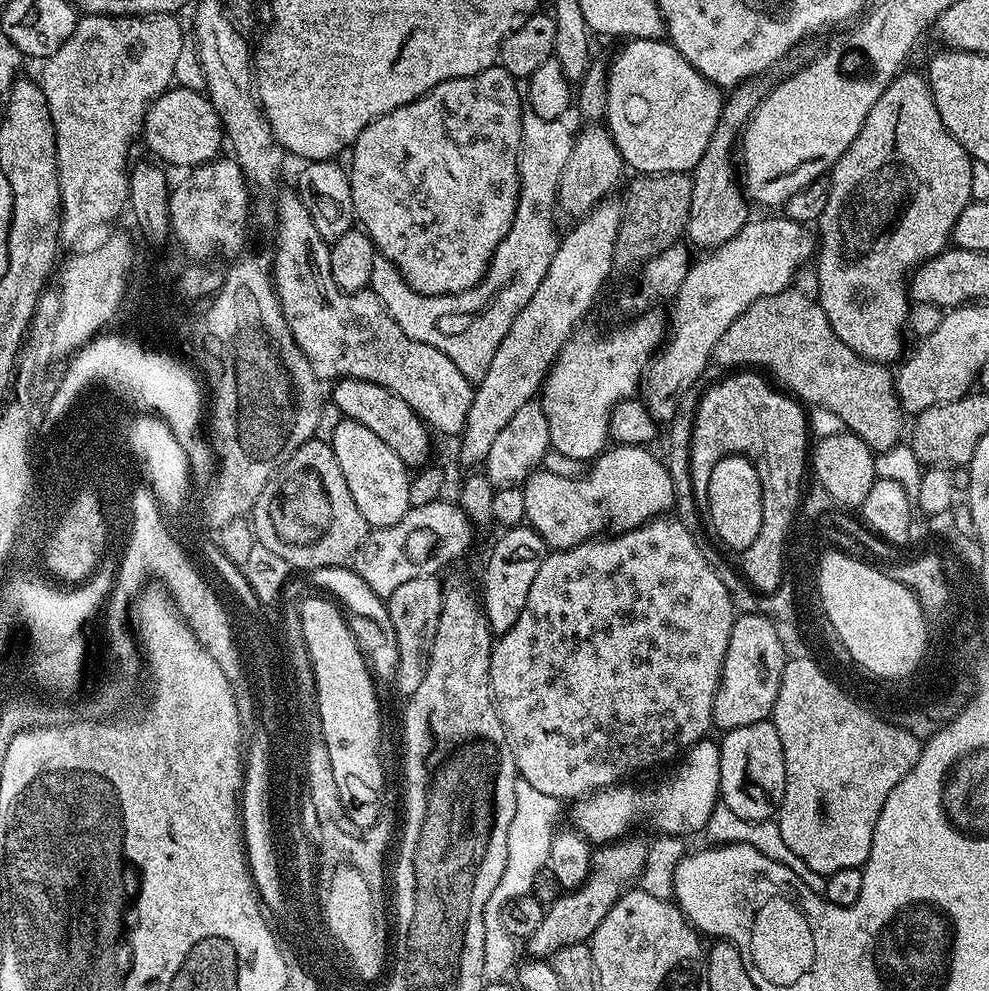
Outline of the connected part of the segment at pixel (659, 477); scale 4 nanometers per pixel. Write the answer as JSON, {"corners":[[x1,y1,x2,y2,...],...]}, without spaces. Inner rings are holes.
{"corners":[[617,444,600,453,591,461,590,467,582,477,559,476,556,472,537,470,524,481,524,498,527,527,533,528,544,540,549,549,573,548,587,540,595,540,605,534,629,532,632,528,642,526,647,520,654,520,673,511,674,486,663,459,655,456,652,450,644,446,626,446]]}

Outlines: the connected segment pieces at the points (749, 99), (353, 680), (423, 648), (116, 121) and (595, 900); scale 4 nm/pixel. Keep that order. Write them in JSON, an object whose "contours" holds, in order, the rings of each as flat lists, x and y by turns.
{"contours":[[[745,82,727,93,724,108,718,118,718,126,714,126,714,134,710,134,710,146,706,146,706,154,702,154,698,166,690,173,692,189,686,240,693,249,711,250,730,242,730,238,734,238,734,234,738,234,738,230,742,230,742,226,750,219,750,204,738,179,734,149,744,125,748,123,762,99,762,88,756,84,759,83]],[[312,594,309,600,304,600,300,604,298,617,301,620,302,634,308,634,308,649,312,655,312,660,316,660,316,677,318,677,318,710,324,711,324,733,326,734,326,750,332,752,330,756,331,769,334,772,334,782,338,786,338,796,341,799,345,814,350,818,350,822,358,830,365,830,380,817,382,811,382,797,385,795,384,790,384,768,380,765,380,704,376,701,378,689,372,681,372,676,367,670,366,662,363,660,363,654,356,643,356,637,352,635,352,629,348,626,345,613,331,599,325,598,320,594]],[[419,576,411,582,405,582,394,590,394,594,386,597,386,605,393,623,394,634,397,636,398,668,394,685,404,698,412,696,414,690,426,678,428,655,434,642,434,634,438,630,438,618,442,614,443,583,436,576]],[[84,14,77,19,74,34,66,38,66,42,52,56,43,61,44,73,38,76,40,88,46,94,46,102,50,106,50,118,56,131,56,165,58,166,58,178,60,179,60,239,65,245,80,240,91,228,99,224,108,224,120,211,125,211,128,204,128,178,130,175,130,163,128,164,128,147,132,139,141,135,144,126,144,113,148,111,149,104,156,97,168,91,173,83,175,74,175,63,186,43,184,32,176,21,175,15,167,16,94,16]],[[636,834,629,835,619,842,599,845,592,853,592,869,579,888,565,891,545,911,542,926,534,930,526,941,528,956,532,958,551,958,560,947,582,944,591,941,594,930,610,914,620,897,629,891,628,884,639,877,647,860,649,841,639,840]]]}

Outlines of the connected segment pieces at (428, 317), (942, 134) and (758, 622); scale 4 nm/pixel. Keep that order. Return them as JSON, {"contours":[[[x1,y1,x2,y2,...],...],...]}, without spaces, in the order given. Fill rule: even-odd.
{"contours":[[[527,102,521,103,520,109,520,197,514,222,506,238,502,238,498,250,494,250,483,278,465,292,449,296,421,296,404,283,400,272,390,261,377,258,370,285,371,292,380,299,390,318,402,326,406,335,418,342,426,342,426,346,434,346,434,350,442,350,442,354,446,354,446,358,450,358,450,362,454,362,454,366,458,366,458,370,462,370,462,374,473,382,480,381,486,370,490,370,498,342,506,338,510,322,514,322,518,310,530,302,534,290,538,290,538,282,546,278,550,258,554,258,558,243,556,191,562,170,566,170,566,158,570,158,574,132,564,125,563,119,538,118]],[[901,71,895,80,890,82,890,86,874,102,874,110,866,114,866,122,862,122,862,128,858,130,858,136,850,142,850,146,844,154,838,158,838,162,830,169,827,177,828,197,826,198,826,208,822,210,818,221,818,251,814,256,814,269,818,282,818,303,820,309,826,314,834,334,850,346,863,360,873,360,875,364,891,365,892,360,901,359,900,351,904,348,904,332,906,336,906,325,910,320,910,297,906,281,911,273,915,272,917,266,924,264,930,258,934,258,939,252,949,247,952,239,952,231,958,222,958,214,967,204,973,203,971,192,971,168,973,159,968,151,946,130,946,122,942,122,942,114,938,114,938,106,934,106,934,98,928,89,928,81,923,75,916,72]],[[737,615,722,662,720,685,712,703,712,722,717,729,750,726,771,717,786,659,784,644,776,631,777,625,762,615]]]}

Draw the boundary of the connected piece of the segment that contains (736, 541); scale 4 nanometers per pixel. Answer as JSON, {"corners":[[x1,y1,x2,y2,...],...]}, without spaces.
{"corners":[[729,454,721,457,714,470,709,472,709,488,706,491,708,500,708,512,706,508,706,520,712,523,716,536,728,548,733,548,736,554,742,554,750,546,748,540,758,535,758,529,762,526,762,494,763,486,759,484,758,472,747,457,739,454]]}

